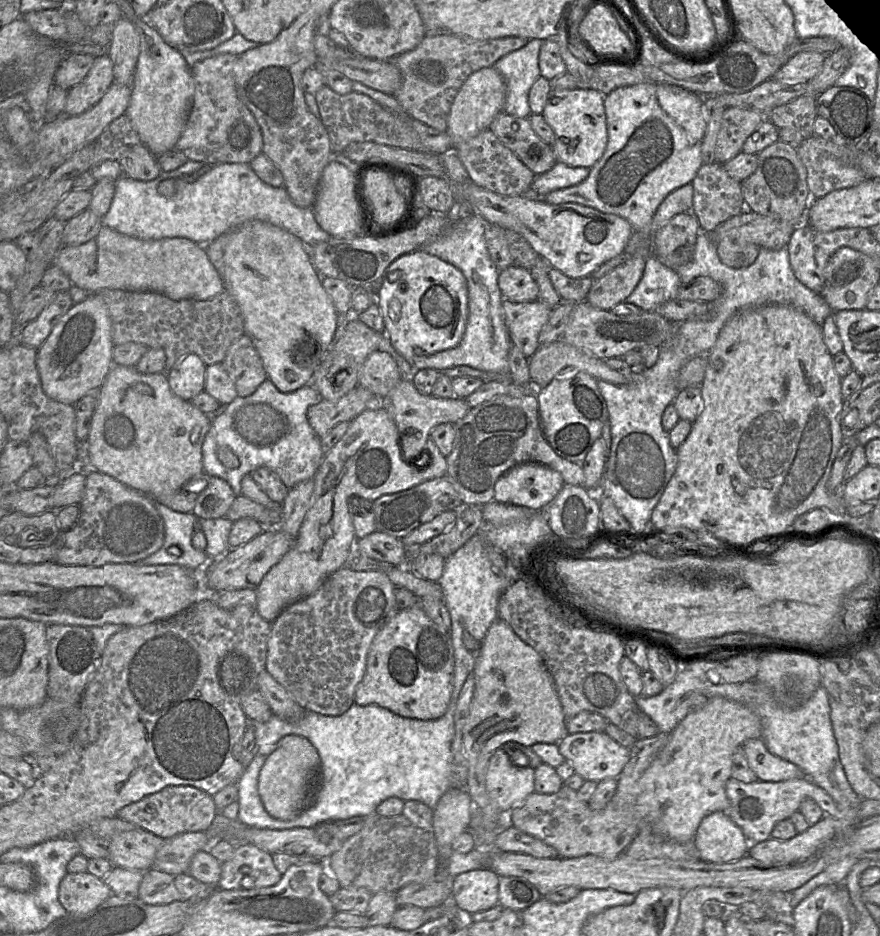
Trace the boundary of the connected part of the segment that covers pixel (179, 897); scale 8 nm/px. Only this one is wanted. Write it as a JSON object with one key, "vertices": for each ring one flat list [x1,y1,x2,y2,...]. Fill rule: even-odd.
{"vertices":[[150,868,143,872,137,898,147,904,188,900,206,885,188,873,170,874]]}

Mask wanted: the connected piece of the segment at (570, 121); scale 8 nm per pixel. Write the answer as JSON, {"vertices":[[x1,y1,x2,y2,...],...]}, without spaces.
{"vertices":[[593,88,551,91,542,115,555,134,550,146,557,162,591,168,602,157,608,140,604,99,605,95]]}

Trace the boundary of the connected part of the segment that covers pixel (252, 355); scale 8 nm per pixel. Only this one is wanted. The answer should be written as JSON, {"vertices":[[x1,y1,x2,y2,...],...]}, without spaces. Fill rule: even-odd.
{"vertices":[[247,335,230,346,221,363,240,397,252,395,268,379,263,361]]}

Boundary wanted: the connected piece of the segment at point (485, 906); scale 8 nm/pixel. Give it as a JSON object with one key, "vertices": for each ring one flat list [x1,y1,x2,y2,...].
{"vertices":[[474,869,452,879,451,896,460,909,470,913,488,910,498,903,499,876,491,869]]}

